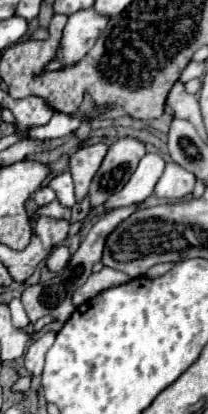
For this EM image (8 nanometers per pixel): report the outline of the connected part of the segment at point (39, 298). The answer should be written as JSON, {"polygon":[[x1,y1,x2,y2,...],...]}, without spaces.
{"polygon":[[137,204,107,212,97,224,93,224,93,228,89,230,87,238,81,242,79,250,71,256,67,268,65,268,61,274,53,276,53,278,51,278,49,282,45,282,45,284,35,284,35,286,31,286,31,288,27,288,27,290,23,292,21,302,23,302,25,312,27,312,27,316,29,316,31,322,37,322,37,320,43,318,43,316,53,316,53,318,57,318,57,320,61,320,61,322,67,322,67,320,69,320,69,316,75,312,75,306,73,306,73,300,71,300,71,298,73,298,75,290,81,288,81,286,87,282,87,278,91,276,93,264,97,264,97,262,101,260,101,252,103,252,105,238,115,230,115,226,117,226,119,222,123,222,123,220,125,220,127,216,131,216,135,210,137,210]]}

